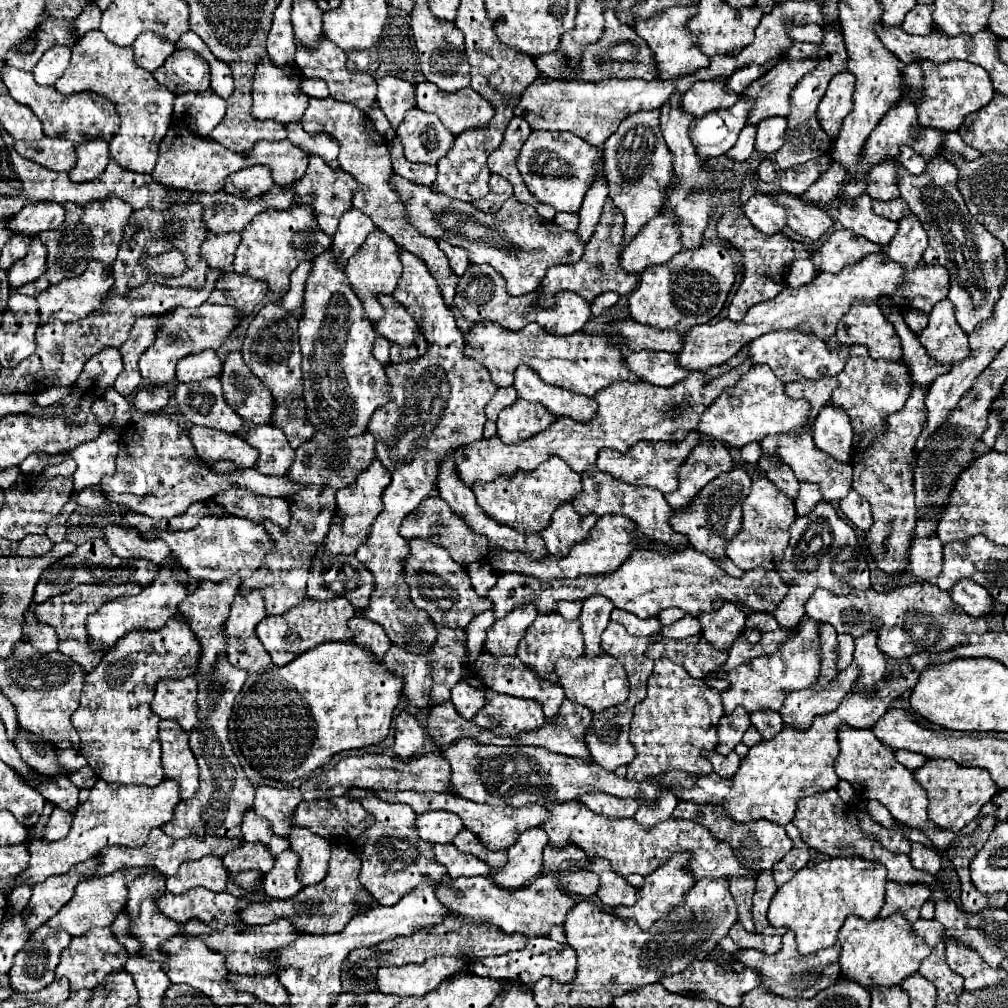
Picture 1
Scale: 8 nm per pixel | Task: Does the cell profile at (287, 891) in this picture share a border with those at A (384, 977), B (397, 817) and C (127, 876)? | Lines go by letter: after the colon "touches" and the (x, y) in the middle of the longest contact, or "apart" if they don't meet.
A: apart
B: apart
C: apart

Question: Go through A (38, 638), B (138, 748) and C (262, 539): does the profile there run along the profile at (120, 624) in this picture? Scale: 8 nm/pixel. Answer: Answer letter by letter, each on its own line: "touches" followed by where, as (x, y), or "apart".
A: apart
B: touches (142, 629)
C: touches (180, 567)

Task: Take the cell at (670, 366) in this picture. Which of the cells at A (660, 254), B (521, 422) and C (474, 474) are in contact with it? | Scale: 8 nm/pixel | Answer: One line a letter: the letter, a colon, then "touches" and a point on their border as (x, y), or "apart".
A: apart
B: apart
C: touches (663, 386)

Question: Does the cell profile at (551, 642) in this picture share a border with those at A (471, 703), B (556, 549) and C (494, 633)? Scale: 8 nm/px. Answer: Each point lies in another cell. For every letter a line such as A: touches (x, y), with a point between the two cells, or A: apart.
A: apart
B: apart
C: touches (525, 634)

